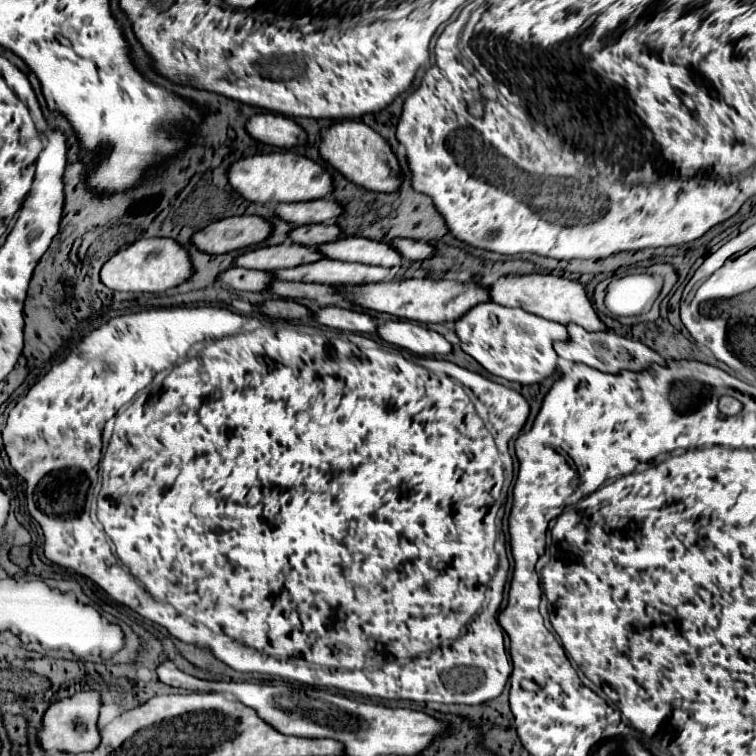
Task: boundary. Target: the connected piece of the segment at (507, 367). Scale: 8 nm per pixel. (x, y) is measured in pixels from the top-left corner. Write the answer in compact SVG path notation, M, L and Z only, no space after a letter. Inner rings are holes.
M493 302L477 304L463 314L463 318L455 322L455 334L461 340L461 350L475 358L489 374L519 384L535 384L551 376L557 366L553 340L567 338L565 326L557 322L519 308L503 308Z

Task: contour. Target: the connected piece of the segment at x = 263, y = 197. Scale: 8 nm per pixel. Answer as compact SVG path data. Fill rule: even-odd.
M273 152L255 154L235 160L227 170L229 186L245 200L259 204L279 204L279 202L299 202L329 196L333 180L329 172L317 162L299 156L295 152Z

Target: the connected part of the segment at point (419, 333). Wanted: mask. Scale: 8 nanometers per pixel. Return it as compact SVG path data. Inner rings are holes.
M391 320L379 324L377 336L387 344L395 344L419 356L443 356L451 352L451 344L441 334L409 320Z

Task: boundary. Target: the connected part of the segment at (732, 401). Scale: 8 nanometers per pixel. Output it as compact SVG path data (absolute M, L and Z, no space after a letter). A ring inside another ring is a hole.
M723 396L723 398L719 400L719 410L721 410L721 414L723 414L723 412L729 412L729 414L725 414L725 416L735 416L735 414L739 414L739 412L743 410L743 404L741 404L737 398Z

